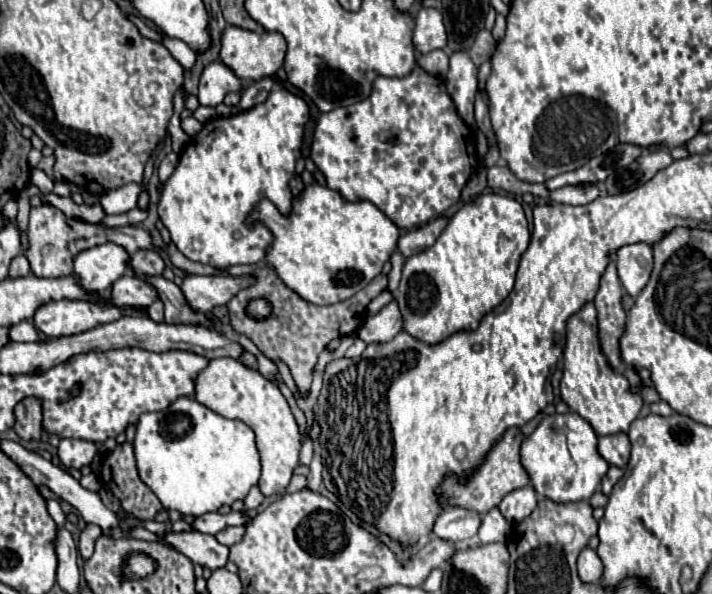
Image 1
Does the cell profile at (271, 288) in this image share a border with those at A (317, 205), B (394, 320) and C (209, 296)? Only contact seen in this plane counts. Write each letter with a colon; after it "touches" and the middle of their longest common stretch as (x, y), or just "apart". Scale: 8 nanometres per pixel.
A: touches (308, 300)
B: touches (362, 324)
C: touches (241, 289)

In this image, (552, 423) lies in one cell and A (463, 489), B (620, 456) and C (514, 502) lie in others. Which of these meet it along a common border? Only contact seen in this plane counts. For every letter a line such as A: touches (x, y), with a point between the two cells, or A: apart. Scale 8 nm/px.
A: touches (521, 462)
B: touches (600, 454)
C: touches (534, 489)

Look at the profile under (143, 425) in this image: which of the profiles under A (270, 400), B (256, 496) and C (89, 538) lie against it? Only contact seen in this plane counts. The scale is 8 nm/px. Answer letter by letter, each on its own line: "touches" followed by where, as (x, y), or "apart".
A: touches (244, 423)
B: touches (249, 491)
C: apart

